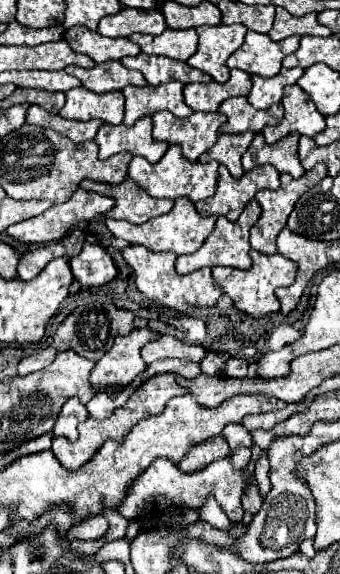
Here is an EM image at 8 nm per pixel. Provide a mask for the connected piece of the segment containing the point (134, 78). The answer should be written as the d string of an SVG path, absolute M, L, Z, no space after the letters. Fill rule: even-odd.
M107 61L101 65L95 65L93 69L83 69L77 65L65 67L69 75L75 75L83 87L95 91L95 93L107 93L117 91L127 85L139 85L143 87L147 81L139 71L127 69L121 65L121 61Z

